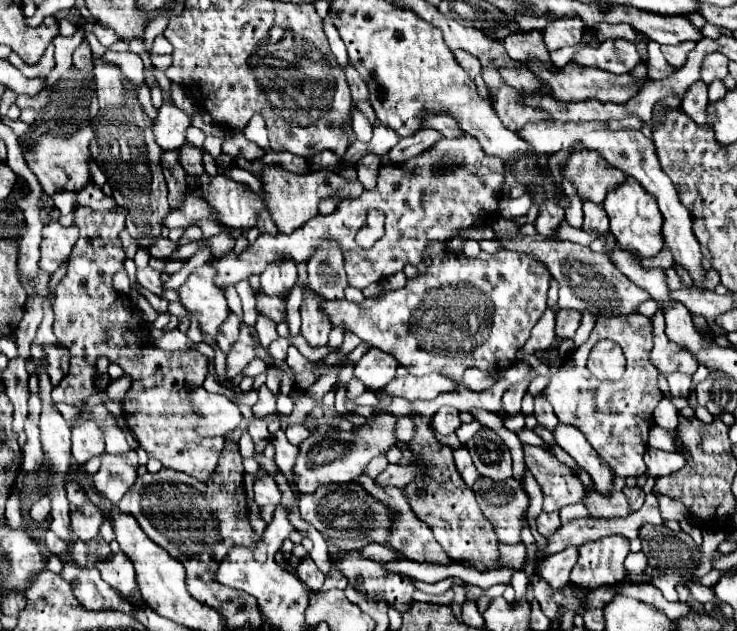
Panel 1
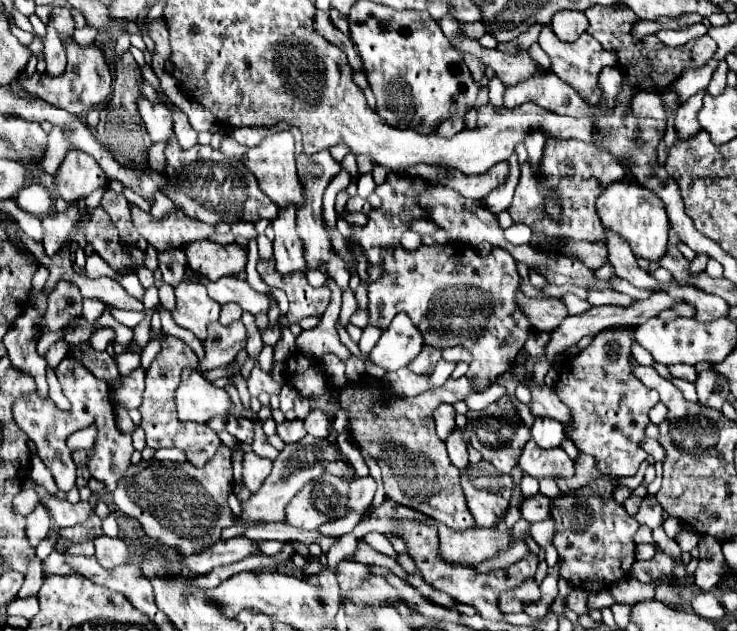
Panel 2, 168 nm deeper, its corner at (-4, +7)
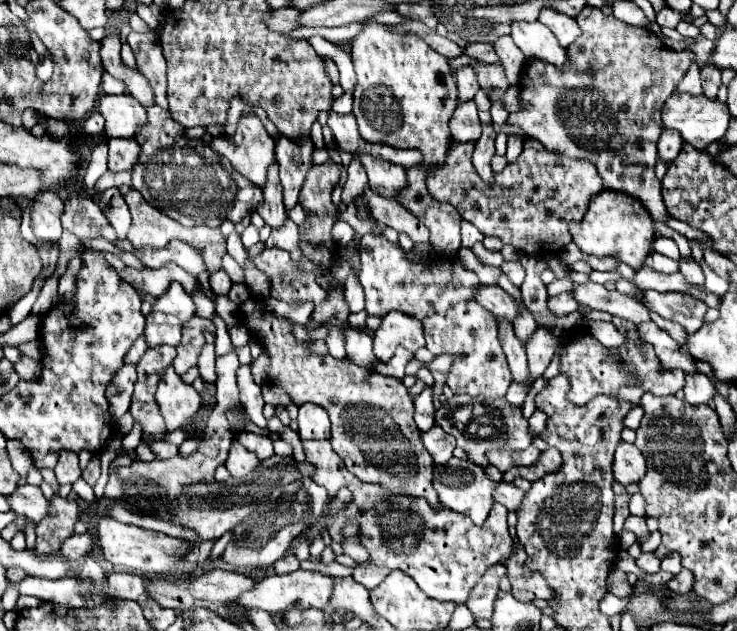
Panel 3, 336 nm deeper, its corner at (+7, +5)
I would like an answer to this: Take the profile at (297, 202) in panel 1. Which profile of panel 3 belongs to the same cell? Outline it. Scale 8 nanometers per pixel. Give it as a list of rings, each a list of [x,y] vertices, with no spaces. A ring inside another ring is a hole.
[[[254,115],[242,117],[240,123],[238,123],[236,133],[234,133],[232,137],[224,137],[224,135],[222,135],[222,137],[214,137],[214,139],[210,141],[210,147],[212,147],[214,153],[226,157],[226,159],[232,163],[232,167],[234,167],[240,175],[244,175],[248,181],[252,181],[252,183],[258,185],[258,187],[264,187],[264,185],[266,185],[268,167],[276,161],[276,159],[274,159],[276,141],[268,135],[268,131],[264,129],[264,125],[260,123],[258,117],[254,117]]]

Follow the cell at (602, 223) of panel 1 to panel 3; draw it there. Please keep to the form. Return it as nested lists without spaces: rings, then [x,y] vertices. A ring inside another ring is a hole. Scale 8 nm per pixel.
[[[642,291],[646,307],[652,307],[658,315],[668,321],[674,321],[686,329],[686,333],[696,333],[704,323],[708,305],[686,293],[658,293]]]

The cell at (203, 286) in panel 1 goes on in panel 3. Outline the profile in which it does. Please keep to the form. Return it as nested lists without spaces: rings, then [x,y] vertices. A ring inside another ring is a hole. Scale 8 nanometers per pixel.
[[[172,283],[164,295],[156,299],[150,315],[146,317],[146,341],[150,347],[156,345],[180,345],[182,325],[196,315],[192,297],[180,283]]]

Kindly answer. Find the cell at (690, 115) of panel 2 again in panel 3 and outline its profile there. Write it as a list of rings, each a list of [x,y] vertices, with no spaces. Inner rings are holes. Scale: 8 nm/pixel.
[[[664,129],[658,139],[658,155],[666,163],[670,163],[682,149],[682,137],[674,129]]]

